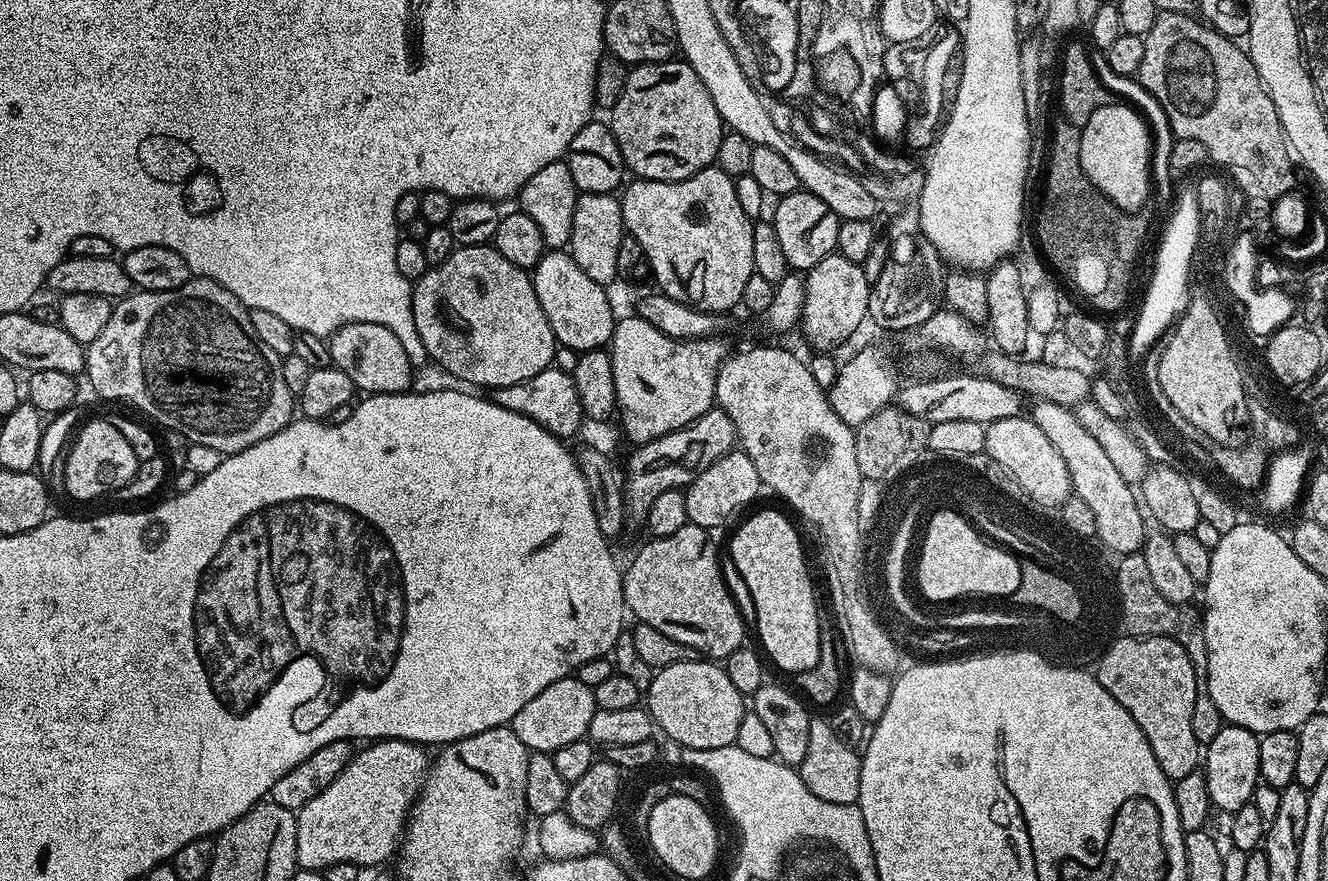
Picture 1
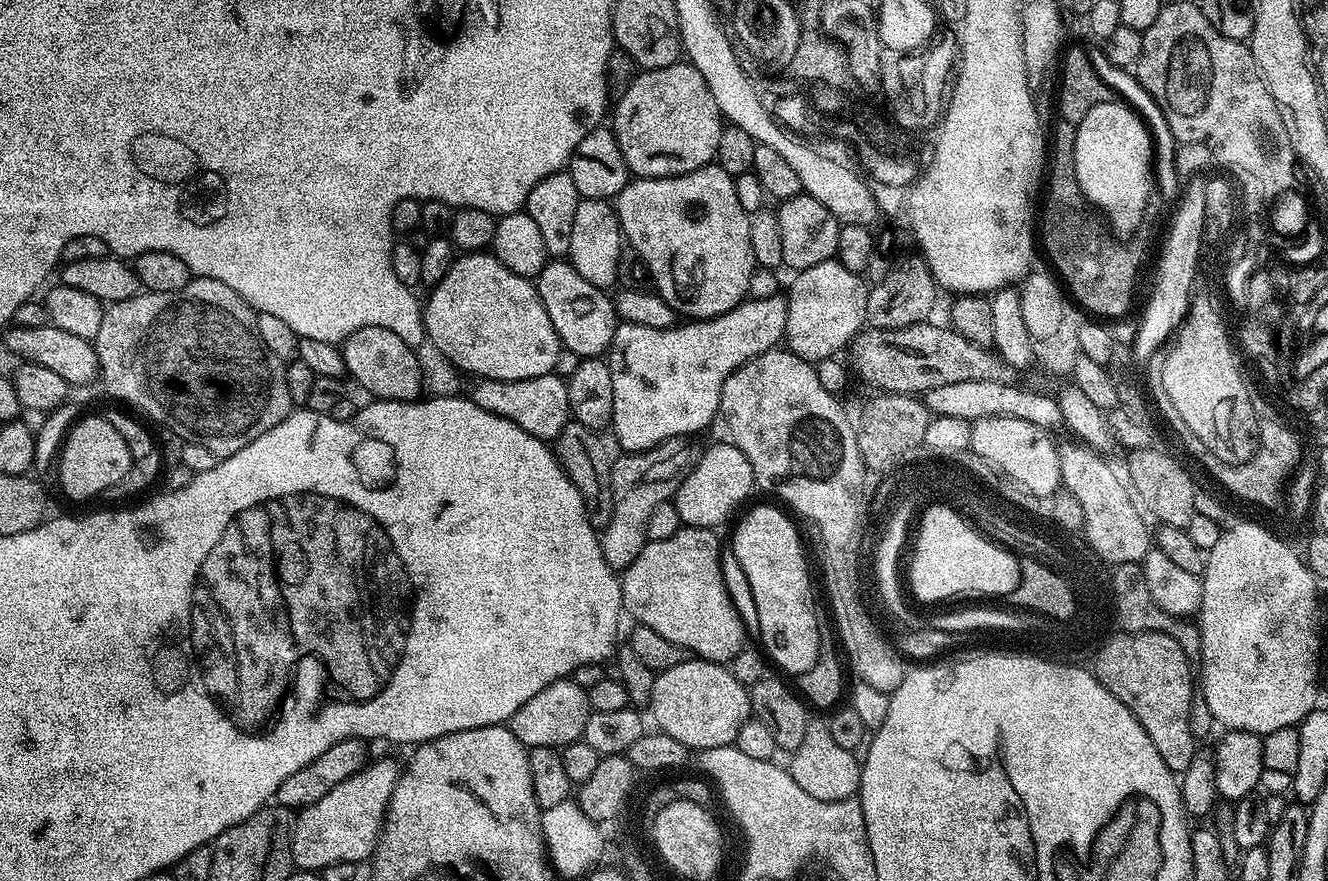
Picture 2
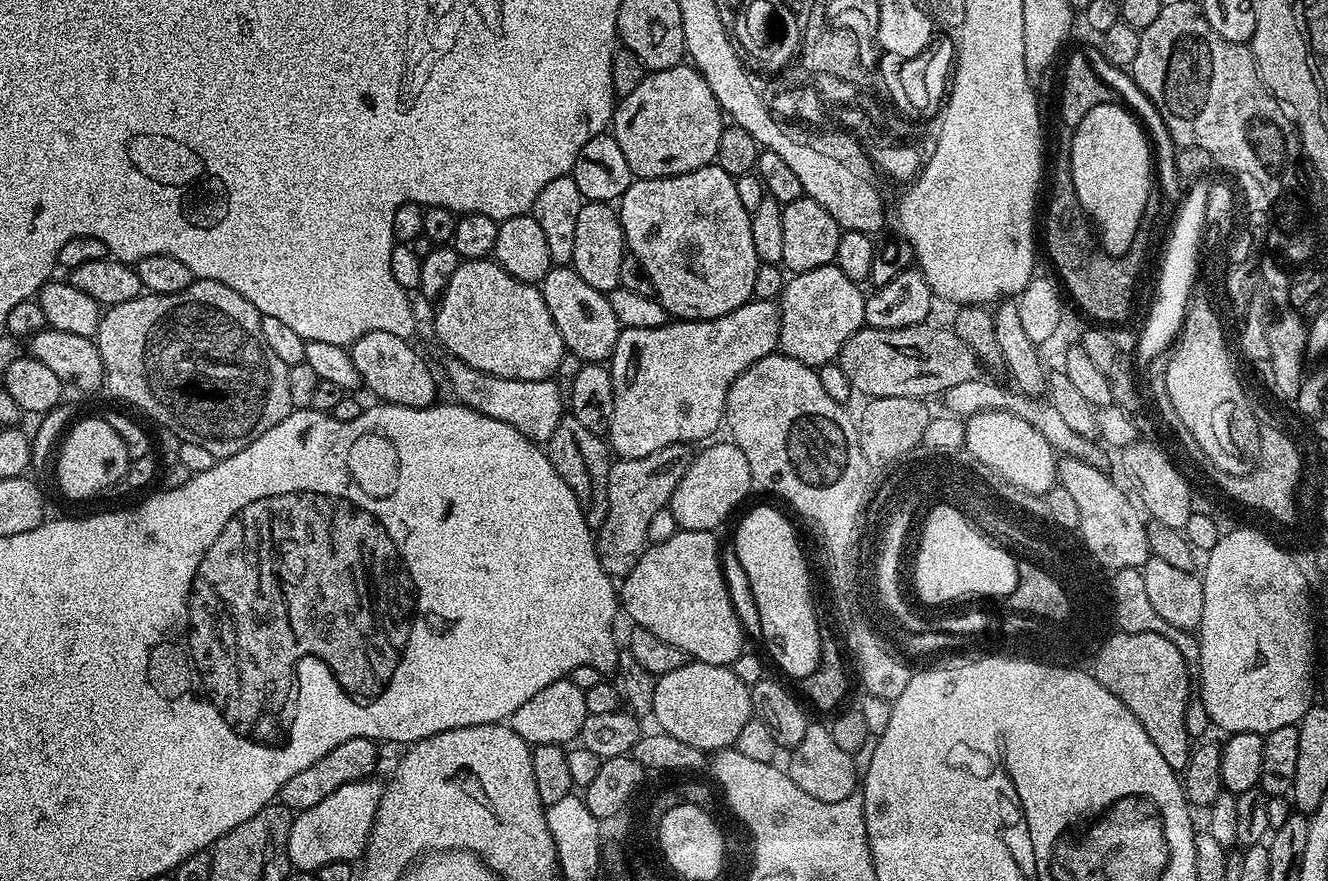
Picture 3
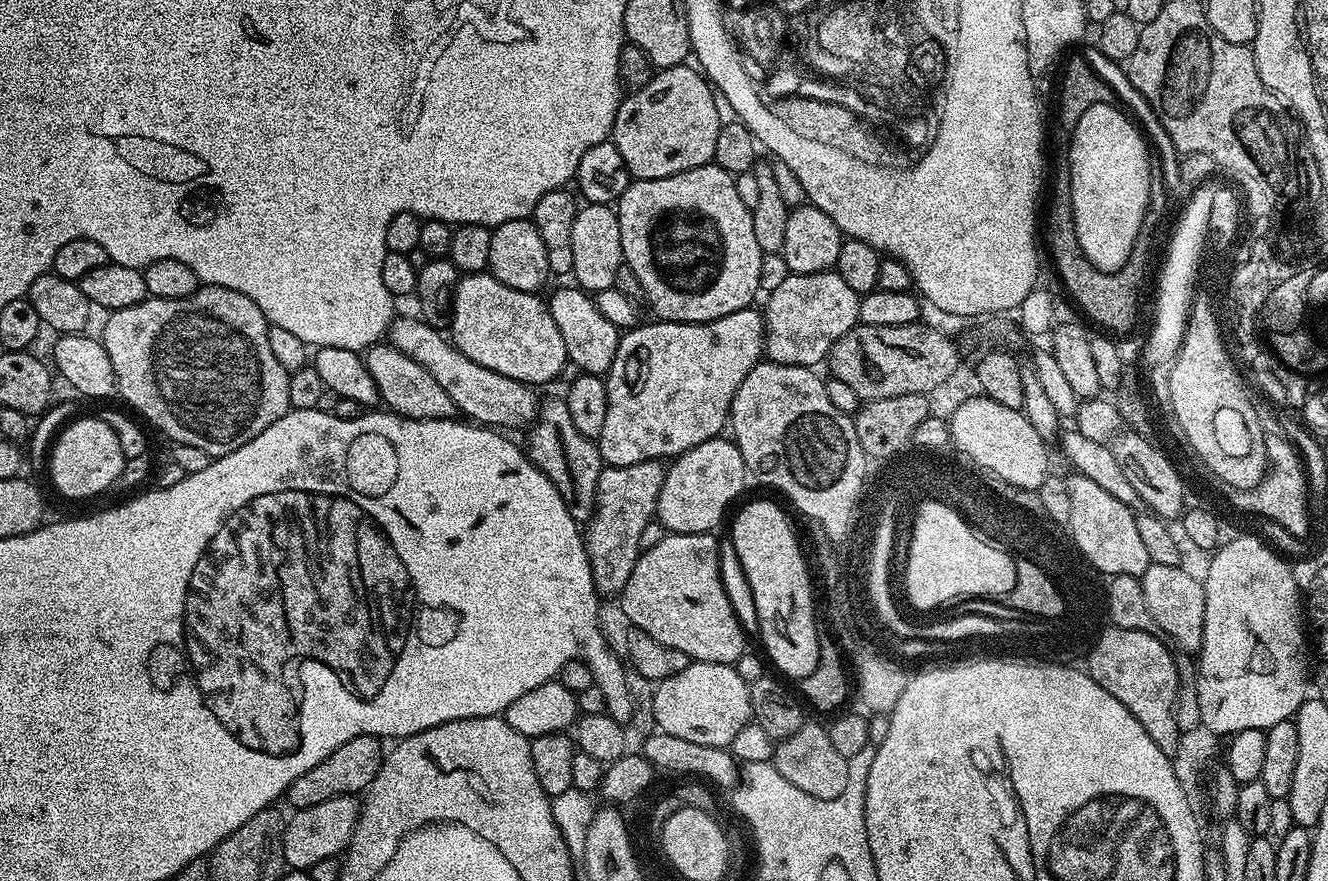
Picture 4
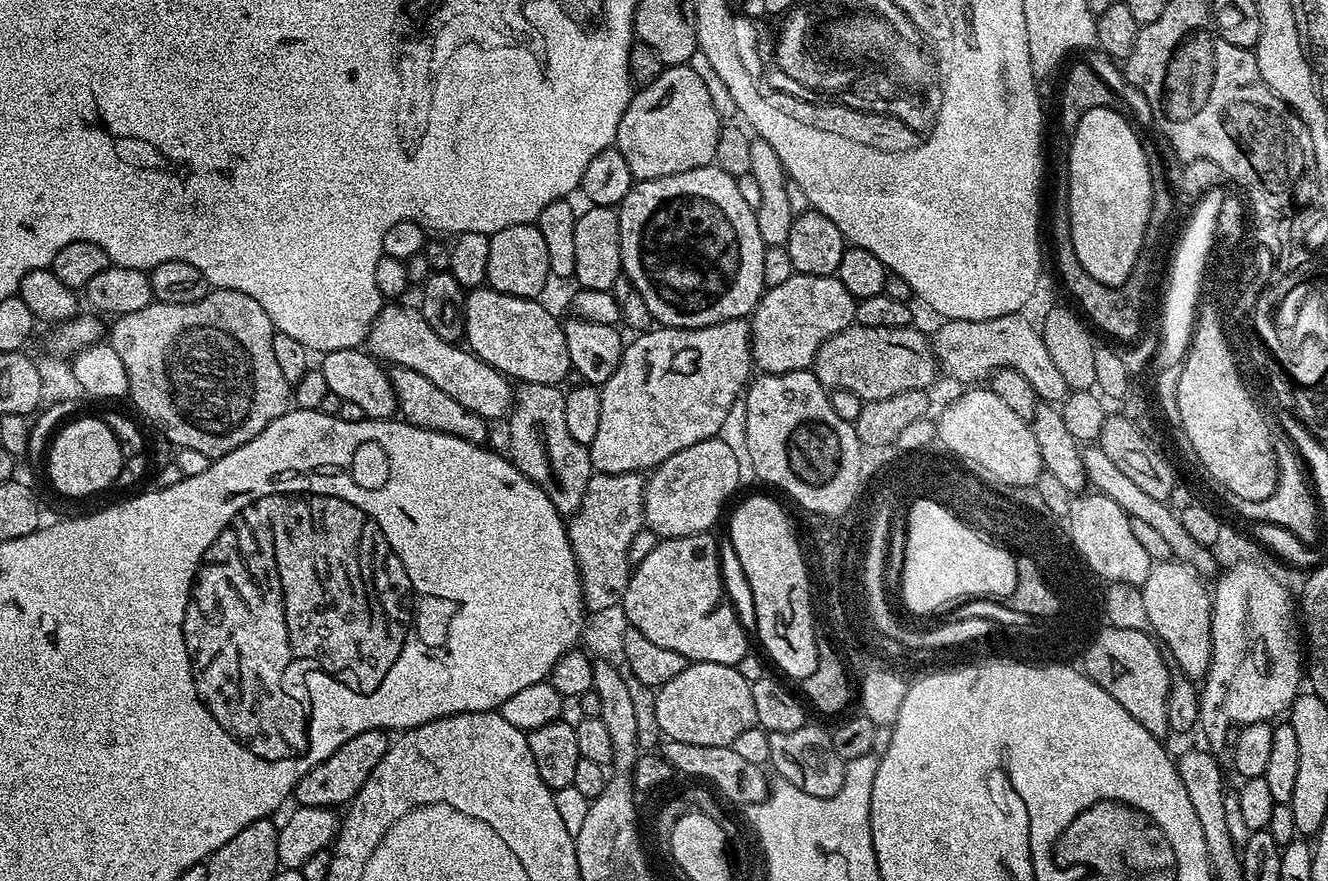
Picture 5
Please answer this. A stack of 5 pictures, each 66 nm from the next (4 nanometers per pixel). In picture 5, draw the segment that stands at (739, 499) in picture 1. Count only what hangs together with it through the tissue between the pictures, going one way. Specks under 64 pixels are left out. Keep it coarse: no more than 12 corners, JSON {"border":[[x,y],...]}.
{"border":[[724,438],[651,469],[645,525],[665,540],[708,532],[739,484]]}

